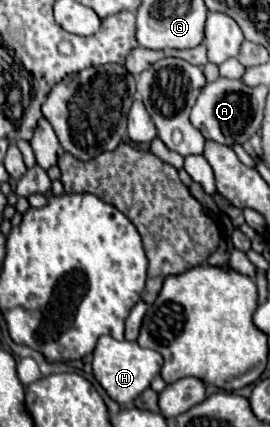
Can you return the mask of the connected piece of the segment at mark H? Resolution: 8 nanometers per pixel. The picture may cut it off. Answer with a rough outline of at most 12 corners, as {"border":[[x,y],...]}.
{"border":[[102,335],[92,371],[120,405],[150,387],[162,355]]}

